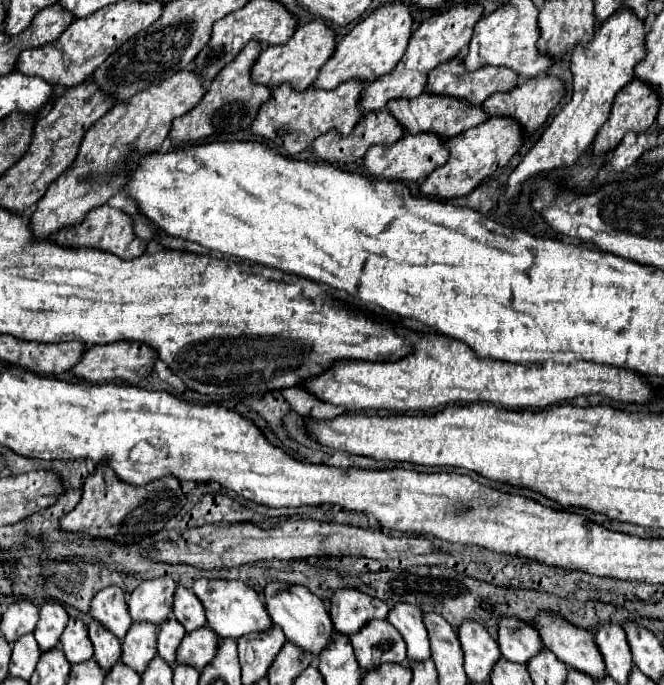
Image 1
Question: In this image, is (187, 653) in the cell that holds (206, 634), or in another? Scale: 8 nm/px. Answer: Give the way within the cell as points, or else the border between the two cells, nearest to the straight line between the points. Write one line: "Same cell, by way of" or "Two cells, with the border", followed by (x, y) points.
Same cell, by way of (185, 650)

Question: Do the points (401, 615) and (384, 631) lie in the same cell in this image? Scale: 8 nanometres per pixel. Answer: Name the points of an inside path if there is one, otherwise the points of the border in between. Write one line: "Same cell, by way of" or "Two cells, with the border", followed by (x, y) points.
Two cells, with the border (388, 619), (388, 622), (393, 624), (394, 628), (400, 632), (406, 643), (406, 662)

